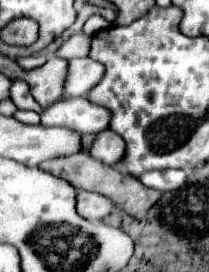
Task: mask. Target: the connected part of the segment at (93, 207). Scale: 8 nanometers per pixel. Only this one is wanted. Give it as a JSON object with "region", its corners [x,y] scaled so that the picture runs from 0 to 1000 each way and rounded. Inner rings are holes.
{"region":[[[368,702],[368,783],[397,805],[474,813],[502,790],[522,790],[531,776],[541,776],[541,746],[522,732],[502,732],[493,717],[426,710],[426,702]]]}

